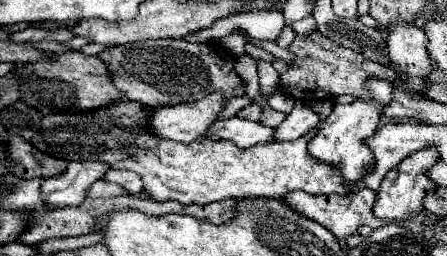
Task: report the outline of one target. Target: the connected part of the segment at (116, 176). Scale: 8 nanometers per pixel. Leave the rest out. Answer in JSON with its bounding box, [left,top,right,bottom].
[103,170,143,194]

